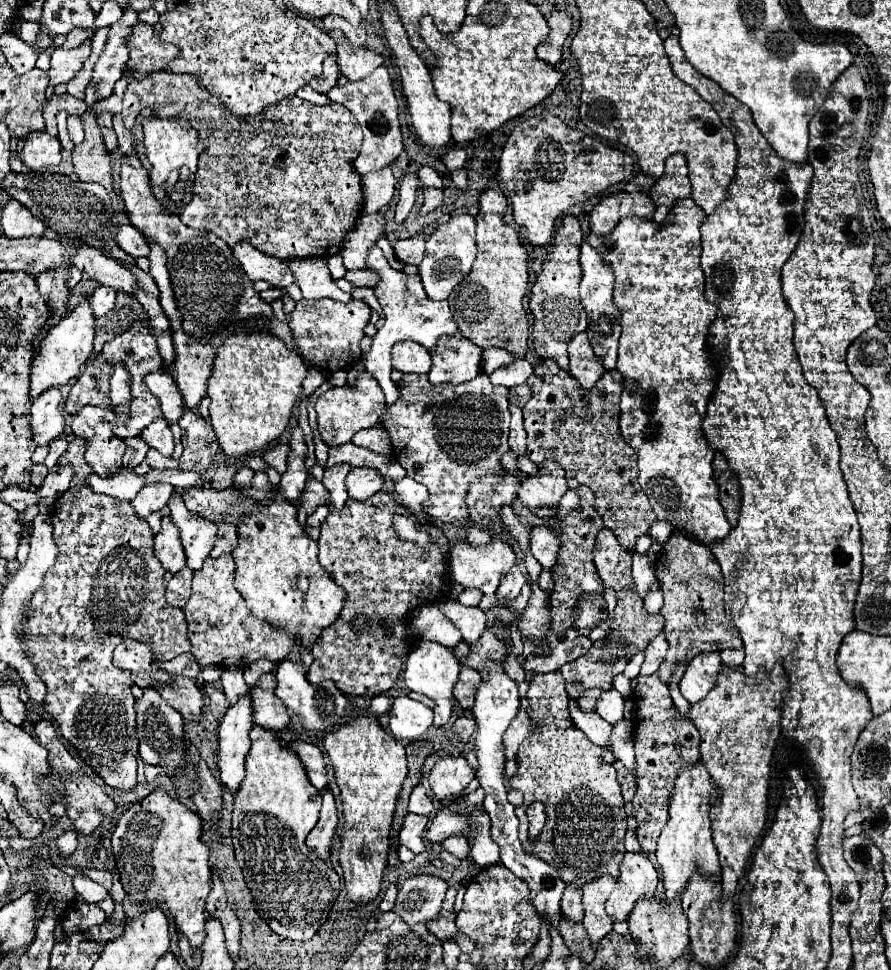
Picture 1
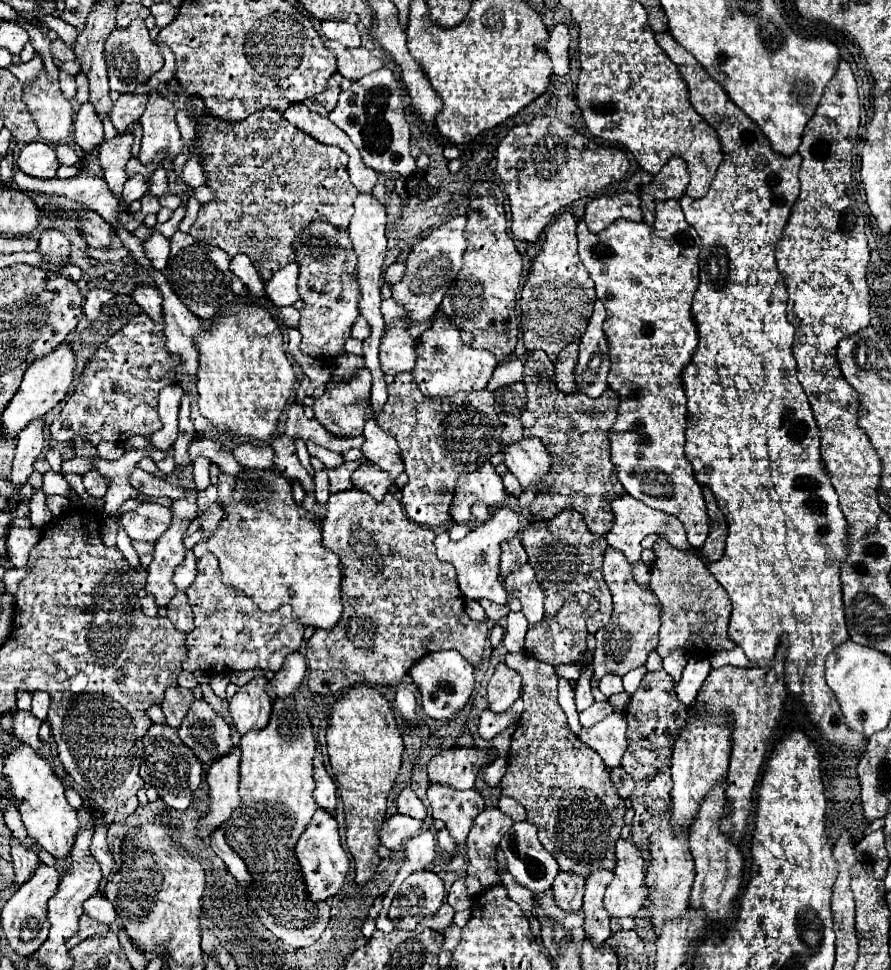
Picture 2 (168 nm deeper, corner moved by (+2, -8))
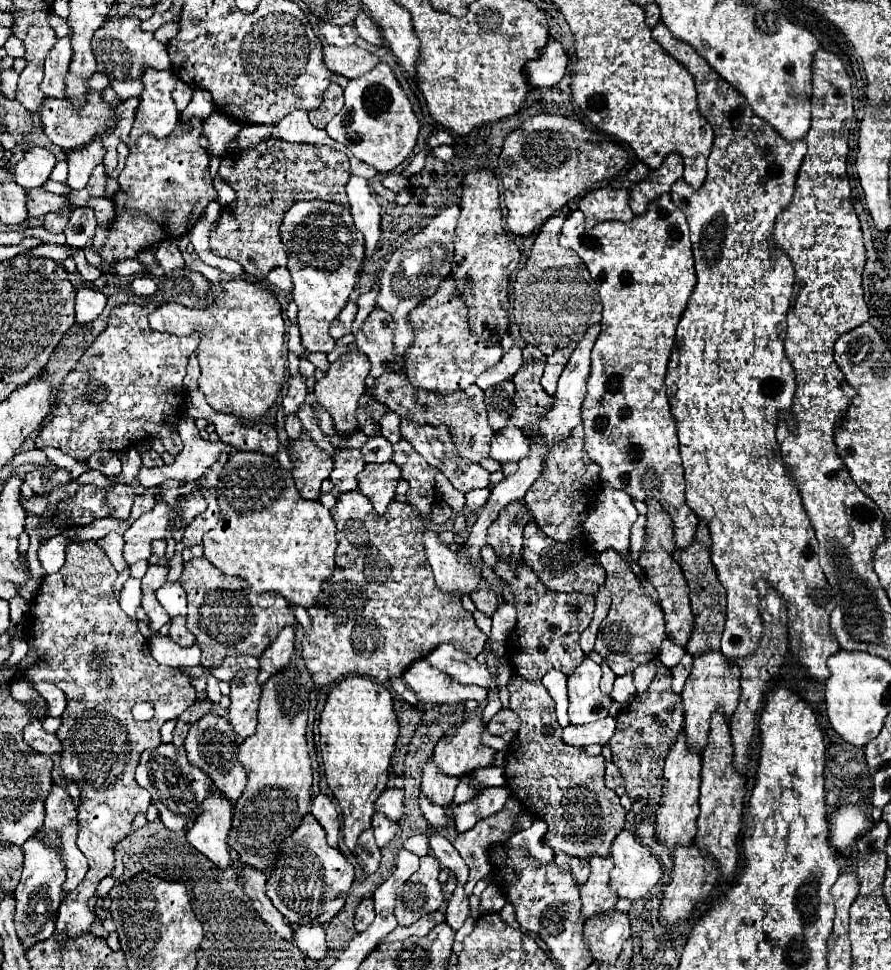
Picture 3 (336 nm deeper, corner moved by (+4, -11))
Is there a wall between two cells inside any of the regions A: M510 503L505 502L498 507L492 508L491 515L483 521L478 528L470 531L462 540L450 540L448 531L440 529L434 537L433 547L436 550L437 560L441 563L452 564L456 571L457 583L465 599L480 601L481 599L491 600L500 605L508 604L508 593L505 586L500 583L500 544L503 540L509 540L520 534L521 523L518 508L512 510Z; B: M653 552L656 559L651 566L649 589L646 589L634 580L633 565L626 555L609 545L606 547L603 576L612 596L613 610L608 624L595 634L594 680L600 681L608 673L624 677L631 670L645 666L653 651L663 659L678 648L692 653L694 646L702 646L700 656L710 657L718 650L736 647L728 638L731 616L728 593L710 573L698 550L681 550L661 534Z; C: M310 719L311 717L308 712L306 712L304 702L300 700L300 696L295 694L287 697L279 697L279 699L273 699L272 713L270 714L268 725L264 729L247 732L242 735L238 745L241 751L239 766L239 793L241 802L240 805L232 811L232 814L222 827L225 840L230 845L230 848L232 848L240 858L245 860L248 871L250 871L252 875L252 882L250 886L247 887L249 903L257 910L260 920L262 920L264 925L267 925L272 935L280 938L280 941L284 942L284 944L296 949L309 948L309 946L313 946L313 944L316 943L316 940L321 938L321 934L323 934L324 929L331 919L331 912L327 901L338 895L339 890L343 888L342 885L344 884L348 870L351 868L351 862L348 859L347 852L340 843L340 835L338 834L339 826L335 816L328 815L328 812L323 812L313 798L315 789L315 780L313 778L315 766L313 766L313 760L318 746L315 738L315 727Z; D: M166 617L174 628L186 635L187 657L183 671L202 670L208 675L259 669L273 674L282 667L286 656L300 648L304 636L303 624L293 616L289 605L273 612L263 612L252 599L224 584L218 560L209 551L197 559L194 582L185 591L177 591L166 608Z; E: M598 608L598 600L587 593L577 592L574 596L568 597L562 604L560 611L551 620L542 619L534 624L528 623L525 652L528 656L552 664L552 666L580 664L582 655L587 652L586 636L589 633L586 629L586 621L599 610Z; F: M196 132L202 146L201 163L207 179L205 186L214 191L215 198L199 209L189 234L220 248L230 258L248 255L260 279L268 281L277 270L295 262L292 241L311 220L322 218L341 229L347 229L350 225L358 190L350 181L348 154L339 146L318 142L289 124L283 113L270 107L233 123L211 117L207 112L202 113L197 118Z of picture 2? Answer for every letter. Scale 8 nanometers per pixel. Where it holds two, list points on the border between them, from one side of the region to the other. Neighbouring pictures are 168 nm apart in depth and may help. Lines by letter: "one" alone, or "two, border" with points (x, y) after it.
A: one
B: two, border (649, 589), (657, 597), (661, 610), (658, 643), (655, 651)
C: two, border (318, 807), (300, 833), (293, 852), (304, 893), (313, 902), (326, 901)
D: two, border (185, 591), (184, 593), (194, 620), (193, 629), (186, 635)
E: one
F: one

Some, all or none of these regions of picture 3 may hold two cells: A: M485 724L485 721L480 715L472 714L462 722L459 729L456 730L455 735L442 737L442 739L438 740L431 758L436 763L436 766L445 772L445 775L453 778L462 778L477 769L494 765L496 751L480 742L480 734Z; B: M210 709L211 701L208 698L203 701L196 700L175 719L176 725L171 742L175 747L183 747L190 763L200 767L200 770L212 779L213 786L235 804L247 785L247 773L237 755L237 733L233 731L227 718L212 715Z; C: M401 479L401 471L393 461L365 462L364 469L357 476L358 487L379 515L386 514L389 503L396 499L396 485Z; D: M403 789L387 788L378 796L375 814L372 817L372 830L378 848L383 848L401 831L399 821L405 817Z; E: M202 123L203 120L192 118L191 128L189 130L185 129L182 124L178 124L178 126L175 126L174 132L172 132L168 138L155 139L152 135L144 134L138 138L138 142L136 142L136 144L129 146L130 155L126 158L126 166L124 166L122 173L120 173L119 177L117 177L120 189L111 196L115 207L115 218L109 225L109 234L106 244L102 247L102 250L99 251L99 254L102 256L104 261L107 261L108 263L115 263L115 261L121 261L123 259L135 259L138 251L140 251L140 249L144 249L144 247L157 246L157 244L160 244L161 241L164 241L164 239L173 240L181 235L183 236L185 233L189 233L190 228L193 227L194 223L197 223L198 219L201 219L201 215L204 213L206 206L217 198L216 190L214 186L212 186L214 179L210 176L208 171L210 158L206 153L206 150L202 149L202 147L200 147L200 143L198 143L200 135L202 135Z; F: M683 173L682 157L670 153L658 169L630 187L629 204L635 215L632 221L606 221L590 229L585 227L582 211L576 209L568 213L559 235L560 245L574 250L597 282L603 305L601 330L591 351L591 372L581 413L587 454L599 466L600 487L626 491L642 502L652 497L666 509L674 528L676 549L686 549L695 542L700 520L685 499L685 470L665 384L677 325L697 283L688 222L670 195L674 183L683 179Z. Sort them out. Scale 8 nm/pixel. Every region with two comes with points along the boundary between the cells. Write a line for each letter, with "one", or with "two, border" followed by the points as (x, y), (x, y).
A: one
B: two, border (209, 712), (201, 716), (187, 730), (183, 746)
C: one
D: two, border (375, 812), (383, 813), (388, 818), (398, 822)
E: one
F: two, border (669, 194), (667, 192), (661, 194), (646, 208), (644, 213), (635, 216)

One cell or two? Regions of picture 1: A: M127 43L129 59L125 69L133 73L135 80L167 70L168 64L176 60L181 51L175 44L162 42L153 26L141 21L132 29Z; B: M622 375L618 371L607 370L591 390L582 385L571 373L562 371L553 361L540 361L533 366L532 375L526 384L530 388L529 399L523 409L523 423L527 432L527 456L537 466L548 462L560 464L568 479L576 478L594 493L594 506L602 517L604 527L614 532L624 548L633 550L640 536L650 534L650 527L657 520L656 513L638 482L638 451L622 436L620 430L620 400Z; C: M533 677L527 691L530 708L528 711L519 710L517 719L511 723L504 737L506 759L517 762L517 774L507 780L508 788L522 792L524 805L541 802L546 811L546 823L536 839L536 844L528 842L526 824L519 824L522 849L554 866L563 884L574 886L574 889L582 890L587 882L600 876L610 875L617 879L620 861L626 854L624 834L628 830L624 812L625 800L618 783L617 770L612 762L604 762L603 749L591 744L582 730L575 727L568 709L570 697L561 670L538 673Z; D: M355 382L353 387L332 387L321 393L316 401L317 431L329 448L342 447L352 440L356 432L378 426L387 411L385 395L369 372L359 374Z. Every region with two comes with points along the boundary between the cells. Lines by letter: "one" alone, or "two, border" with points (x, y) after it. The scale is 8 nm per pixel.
A: one
B: one
C: two, border (527, 711), (527, 715), (533, 721), (538, 722), (540, 728), (519, 745), (515, 760)
D: one

